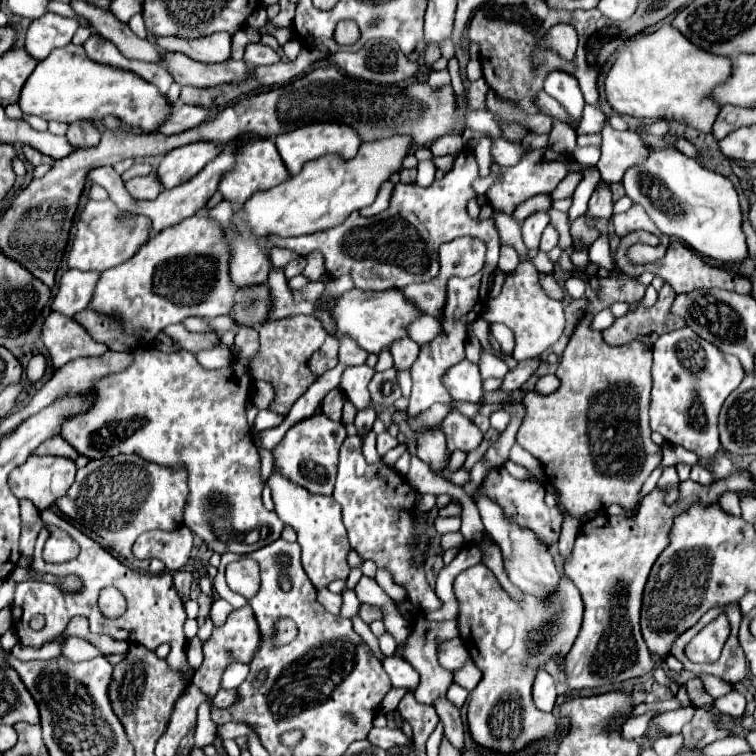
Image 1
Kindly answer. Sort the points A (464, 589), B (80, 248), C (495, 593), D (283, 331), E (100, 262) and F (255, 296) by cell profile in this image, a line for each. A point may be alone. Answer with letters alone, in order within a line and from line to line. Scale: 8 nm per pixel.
A C
B E
D
F

